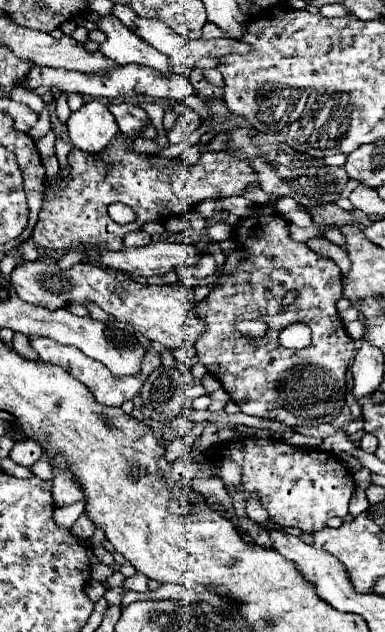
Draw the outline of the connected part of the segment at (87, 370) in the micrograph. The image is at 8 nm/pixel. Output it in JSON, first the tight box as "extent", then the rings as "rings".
{"extent":[31,338,161,406],"rings":[[[33,338],[33,340],[31,340],[31,346],[35,348],[35,352],[39,354],[39,358],[41,358],[43,362],[51,362],[51,364],[57,364],[57,366],[69,370],[69,374],[71,374],[73,378],[77,378],[79,382],[83,382],[83,384],[95,394],[97,402],[107,404],[107,406],[121,406],[123,402],[133,400],[133,396],[141,390],[141,386],[145,384],[145,380],[149,378],[149,374],[151,374],[153,370],[157,370],[157,366],[161,366],[161,352],[159,352],[157,348],[153,348],[153,346],[149,346],[149,350],[145,352],[141,374],[129,376],[129,378],[117,378],[117,376],[109,374],[109,370],[107,370],[105,366],[101,366],[101,362],[97,362],[97,360],[93,360],[93,358],[81,354],[81,350],[77,350],[77,348],[73,348],[73,346],[59,344],[59,342],[49,340],[49,338]]]}

